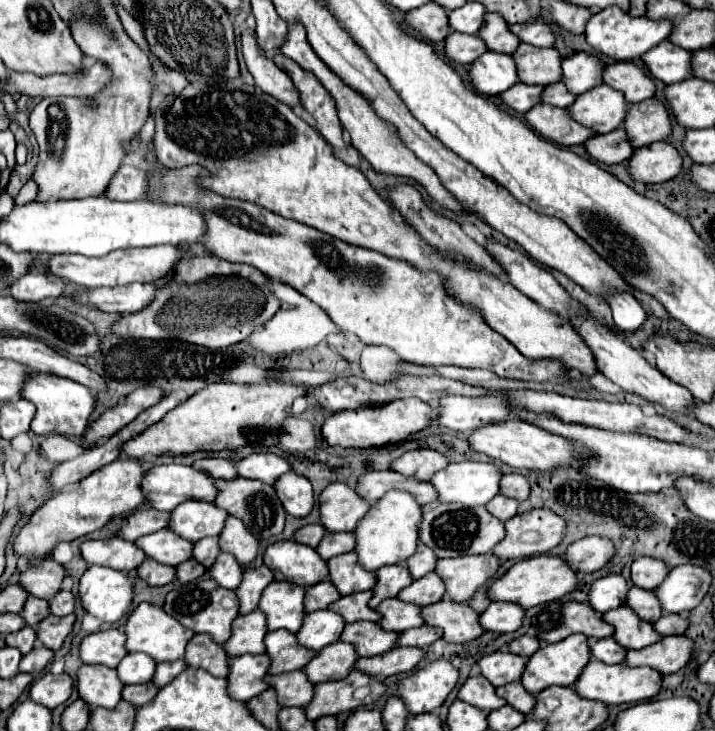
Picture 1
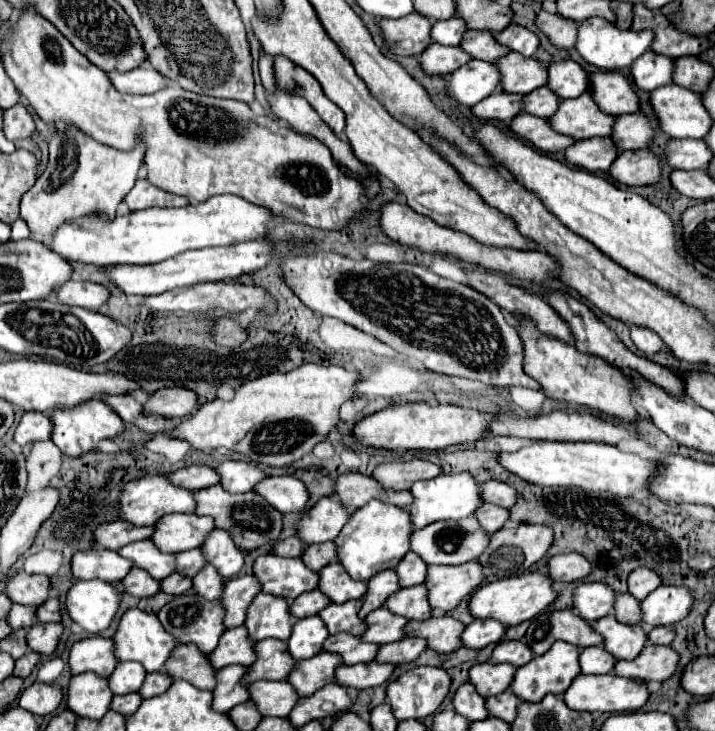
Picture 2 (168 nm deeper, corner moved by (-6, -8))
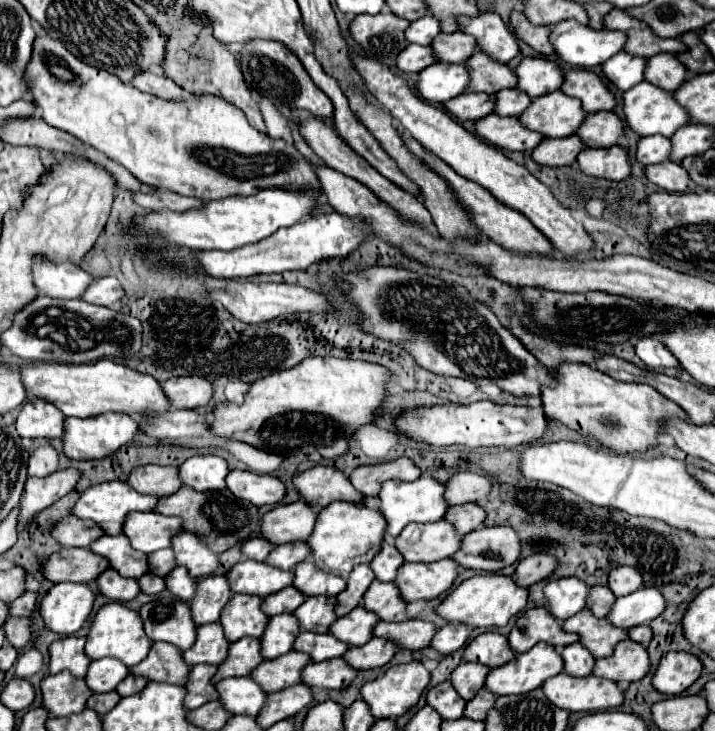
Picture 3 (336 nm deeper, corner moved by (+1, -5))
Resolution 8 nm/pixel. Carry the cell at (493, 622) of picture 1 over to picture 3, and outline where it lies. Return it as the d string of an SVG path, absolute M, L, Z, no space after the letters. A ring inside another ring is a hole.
M446 624L434 634L434 640L430 642L430 648L434 648L440 654L450 654L450 652L462 648L466 644L466 640L468 640L468 626Z

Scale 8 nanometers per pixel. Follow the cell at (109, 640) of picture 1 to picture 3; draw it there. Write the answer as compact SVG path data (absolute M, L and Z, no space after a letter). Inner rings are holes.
M62 638L62 640L54 640L48 648L50 652L50 662L48 662L48 670L50 674L58 674L62 670L72 672L76 678L84 678L90 660L84 654L84 644L86 638Z

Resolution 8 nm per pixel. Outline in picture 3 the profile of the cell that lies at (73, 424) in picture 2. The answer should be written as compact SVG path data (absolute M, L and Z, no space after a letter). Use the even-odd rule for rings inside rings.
M110 412L110 414L100 414L96 418L66 418L64 454L76 460L88 460L88 458L100 460L118 452L124 444L130 444L138 432L140 432L138 422L128 414Z

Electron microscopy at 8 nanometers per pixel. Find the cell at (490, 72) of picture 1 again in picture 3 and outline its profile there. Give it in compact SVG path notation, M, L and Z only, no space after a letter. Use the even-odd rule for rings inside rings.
M432 64L418 72L418 96L430 104L444 104L446 100L468 90L468 72L464 64Z

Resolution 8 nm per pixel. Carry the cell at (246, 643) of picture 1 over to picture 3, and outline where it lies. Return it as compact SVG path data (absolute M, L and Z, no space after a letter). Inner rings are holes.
M218 622L214 624L204 624L198 626L196 632L196 642L182 652L182 658L186 658L186 664L214 664L218 666L220 662L226 660L228 654L228 640L224 638L222 626Z

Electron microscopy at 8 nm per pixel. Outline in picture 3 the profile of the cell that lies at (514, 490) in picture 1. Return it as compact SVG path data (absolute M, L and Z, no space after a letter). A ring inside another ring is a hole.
M458 472L446 480L446 504L478 502L490 492L490 480L472 472Z

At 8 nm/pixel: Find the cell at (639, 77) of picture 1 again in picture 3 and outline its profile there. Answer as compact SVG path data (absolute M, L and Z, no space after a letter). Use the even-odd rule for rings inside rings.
M570 70L564 74L564 82L560 88L566 96L578 98L586 112L614 110L616 98L610 94L606 84L588 70Z

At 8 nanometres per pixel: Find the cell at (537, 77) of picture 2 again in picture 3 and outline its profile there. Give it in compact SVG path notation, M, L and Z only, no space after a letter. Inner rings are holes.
M474 52L474 56L470 56L470 62L466 62L466 70L470 72L470 92L494 94L502 88L516 86L514 70L510 70L506 64L494 62L482 52Z

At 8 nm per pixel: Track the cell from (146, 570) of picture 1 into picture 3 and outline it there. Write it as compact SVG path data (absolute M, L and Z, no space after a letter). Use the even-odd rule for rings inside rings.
M112 568L104 570L98 578L96 578L98 590L100 594L104 594L106 598L114 600L114 602L128 602L132 598L136 598L136 594L140 594L140 588L136 584L136 580L130 578L122 578L118 572L114 572Z

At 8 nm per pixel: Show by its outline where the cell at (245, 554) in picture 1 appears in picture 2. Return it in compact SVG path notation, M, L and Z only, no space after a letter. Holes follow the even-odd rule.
M221 529L211 531L201 549L207 555L209 563L225 579L235 577L241 571L243 563L245 563L245 553L235 547L229 531L221 531Z

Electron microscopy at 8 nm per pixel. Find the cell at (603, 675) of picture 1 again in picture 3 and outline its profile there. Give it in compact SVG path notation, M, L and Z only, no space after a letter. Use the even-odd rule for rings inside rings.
M560 672L542 684L542 692L554 706L568 712L596 712L624 702L624 692L618 684L598 676L574 678Z

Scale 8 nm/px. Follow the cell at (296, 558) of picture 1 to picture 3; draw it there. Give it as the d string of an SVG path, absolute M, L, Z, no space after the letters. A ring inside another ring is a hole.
M244 560L232 566L226 572L226 580L230 580L230 590L240 594L254 594L254 596L270 596L286 586L292 584L294 574L284 572L272 566L266 566L264 562Z

